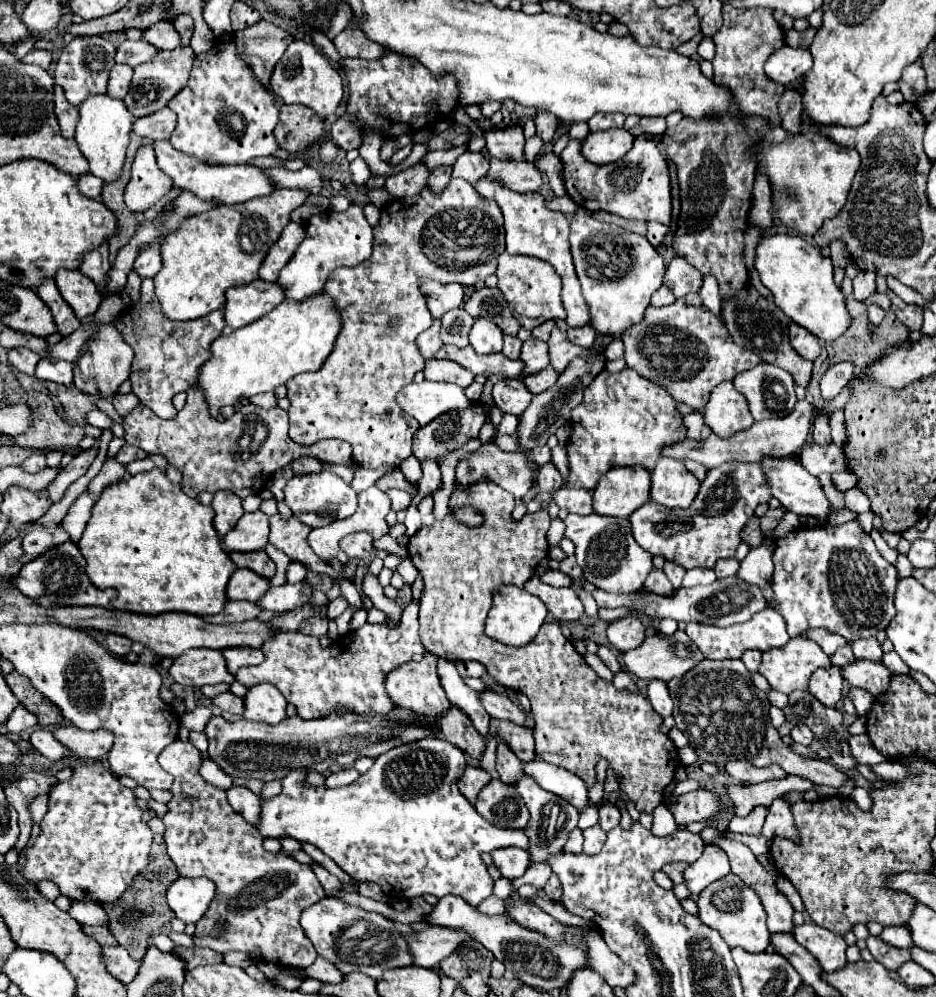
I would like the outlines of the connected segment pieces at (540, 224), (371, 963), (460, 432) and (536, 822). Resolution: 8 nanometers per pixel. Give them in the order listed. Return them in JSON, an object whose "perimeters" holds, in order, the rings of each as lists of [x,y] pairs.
{"perimeters":[[[[482,177],[474,189],[484,195],[486,199],[494,199],[498,207],[502,209],[504,215],[504,229],[506,229],[506,251],[510,255],[530,255],[542,261],[548,261],[554,271],[562,279],[562,303],[568,313],[566,323],[570,327],[576,325],[588,325],[590,323],[590,313],[586,309],[586,303],[582,301],[578,277],[574,273],[574,263],[570,255],[570,243],[568,243],[568,219],[560,211],[552,211],[546,207],[546,199],[542,195],[520,195],[516,191],[510,191],[506,185],[500,181],[492,181],[490,177]]],[[[324,897],[322,901],[304,909],[300,925],[306,937],[312,941],[316,953],[336,965],[336,969],[340,969],[342,973],[362,971],[378,981],[382,979],[382,973],[386,969],[414,965],[408,941],[398,931],[394,921],[378,913],[368,913],[360,907],[348,905],[338,897]]],[[[472,401],[466,409],[442,413],[442,417],[430,421],[430,425],[424,425],[414,433],[412,453],[420,461],[440,461],[446,453],[478,437],[484,423],[486,405],[482,401]]],[[[522,775],[518,783],[514,783],[514,789],[518,791],[518,795],[524,799],[528,811],[530,811],[530,821],[526,827],[526,835],[530,837],[530,841],[534,843],[534,849],[530,849],[530,861],[546,861],[546,857],[550,857],[550,853],[556,853],[558,849],[564,847],[568,833],[578,825],[578,809],[572,807],[568,801],[564,801],[562,797],[544,791],[530,775]]]]}

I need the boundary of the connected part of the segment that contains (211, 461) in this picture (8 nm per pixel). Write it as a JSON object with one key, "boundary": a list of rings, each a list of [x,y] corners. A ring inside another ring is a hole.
{"boundary":[[[196,385],[188,389],[186,405],[174,419],[160,419],[154,417],[150,409],[138,407],[124,419],[124,431],[126,443],[144,449],[150,455],[164,455],[168,463],[184,475],[182,491],[190,497],[196,497],[200,491],[214,493],[218,489],[230,489],[242,499],[256,495],[260,493],[264,479],[306,455],[330,463],[352,463],[350,445],[346,445],[346,441],[324,439],[314,445],[300,445],[292,441],[288,435],[286,411],[280,407],[264,411],[262,407],[248,403],[238,407],[230,419],[214,421],[206,413],[202,393]]]}

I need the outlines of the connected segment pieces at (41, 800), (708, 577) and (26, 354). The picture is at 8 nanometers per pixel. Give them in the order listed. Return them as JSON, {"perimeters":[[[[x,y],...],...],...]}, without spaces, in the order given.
{"perimeters":[[[[42,795],[42,797],[36,797],[30,805],[30,811],[32,811],[32,819],[34,823],[42,823],[44,815],[48,813],[48,795]]],[[[690,569],[684,575],[682,585],[684,587],[694,587],[694,585],[710,585],[716,579],[712,569]]],[[[18,347],[18,349],[8,351],[8,359],[18,371],[22,371],[26,375],[34,375],[34,369],[40,361],[40,357],[34,351],[30,351],[28,347]]]]}

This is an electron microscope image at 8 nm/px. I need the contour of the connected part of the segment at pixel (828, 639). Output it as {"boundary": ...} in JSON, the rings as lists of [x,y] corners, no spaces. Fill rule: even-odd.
{"boundary":[[[810,629],[806,635],[808,635],[812,641],[816,641],[816,643],[824,649],[824,653],[828,653],[828,655],[834,655],[838,647],[848,645],[848,641],[846,641],[844,637],[840,637],[838,633],[830,633],[830,631],[826,631],[826,629]]]}

